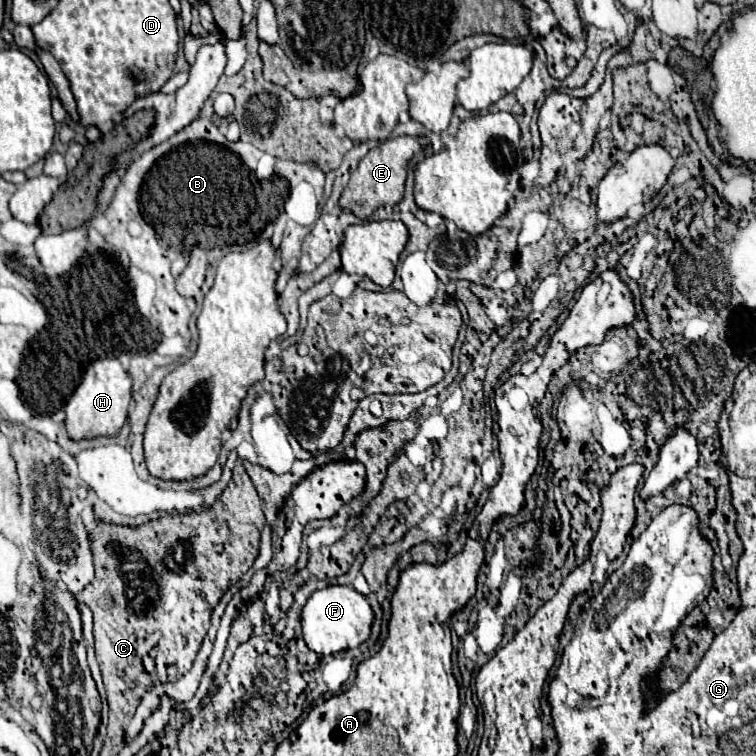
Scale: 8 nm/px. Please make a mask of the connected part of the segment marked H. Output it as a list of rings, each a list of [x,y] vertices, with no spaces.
[[[116,357],[98,359],[88,365],[82,383],[68,399],[66,411],[66,429],[68,437],[74,441],[92,439],[92,437],[114,437],[120,433],[128,417],[128,405],[132,399],[132,379],[122,369]]]

